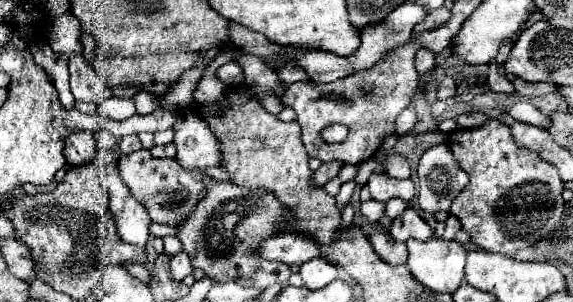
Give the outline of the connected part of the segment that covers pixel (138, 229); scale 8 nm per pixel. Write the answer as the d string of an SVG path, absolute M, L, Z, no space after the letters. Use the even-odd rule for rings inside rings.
M96 150L94 164L100 166L104 172L104 188L110 196L110 212L116 218L118 234L124 242L128 244L138 244L146 246L148 240L148 226L150 226L150 216L146 214L146 208L130 194L130 188L122 182L118 174L118 156L112 150Z

